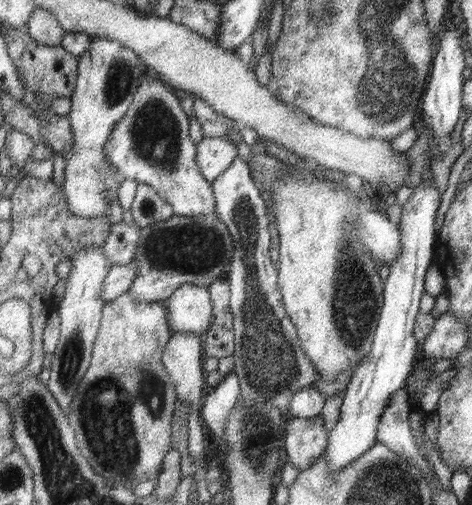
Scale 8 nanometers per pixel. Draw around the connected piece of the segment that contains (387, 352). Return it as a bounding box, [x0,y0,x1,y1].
[324,175,442,473]

